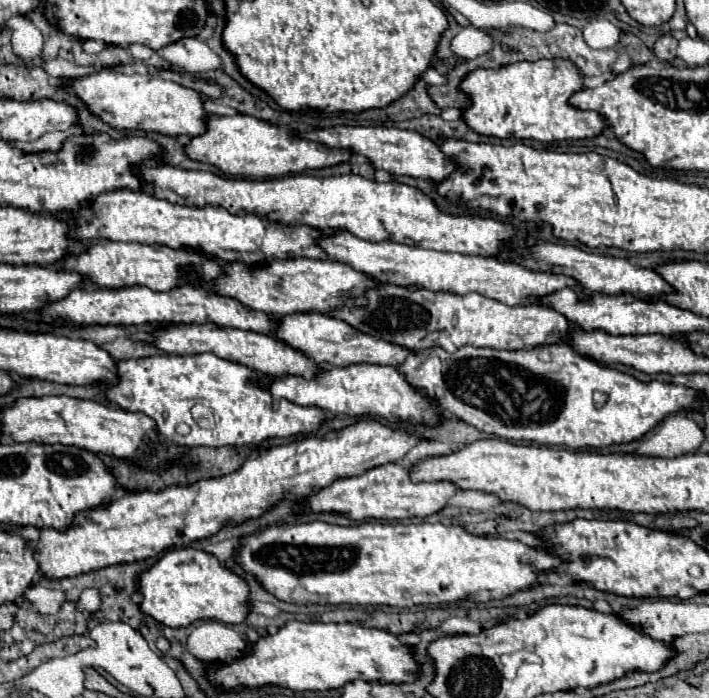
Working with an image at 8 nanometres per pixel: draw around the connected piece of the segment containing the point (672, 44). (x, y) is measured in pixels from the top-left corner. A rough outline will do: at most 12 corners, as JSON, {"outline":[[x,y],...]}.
{"outline":[[664,35],[654,45],[654,55],[664,61],[676,59],[678,41]]}

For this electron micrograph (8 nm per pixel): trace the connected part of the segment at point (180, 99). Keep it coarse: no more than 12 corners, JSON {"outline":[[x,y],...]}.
{"outline":[[104,69],[68,91],[114,129],[206,133],[202,93]]}

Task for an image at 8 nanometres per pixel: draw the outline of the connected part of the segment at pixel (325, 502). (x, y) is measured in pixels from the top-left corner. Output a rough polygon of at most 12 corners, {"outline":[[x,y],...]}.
{"outline":[[386,463],[310,495],[314,513],[394,521],[438,513],[460,491]]}

